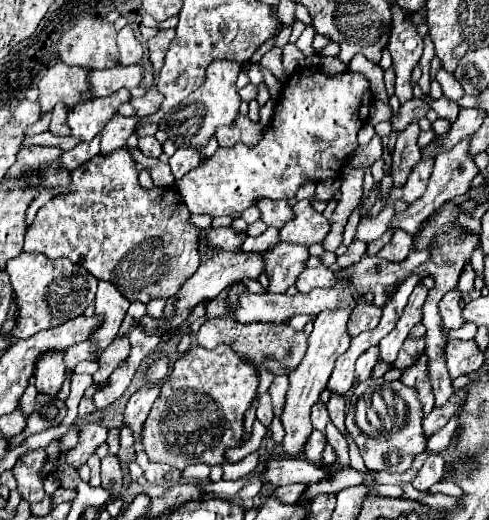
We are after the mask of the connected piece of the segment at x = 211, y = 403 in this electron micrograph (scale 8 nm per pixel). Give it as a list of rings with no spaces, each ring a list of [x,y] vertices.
[[[195,346],[187,350],[175,362],[147,416],[143,446],[149,460],[179,470],[195,462],[207,466],[225,464],[225,450],[241,446],[243,414],[251,406],[257,386],[257,370],[229,346],[217,346],[213,350]]]

